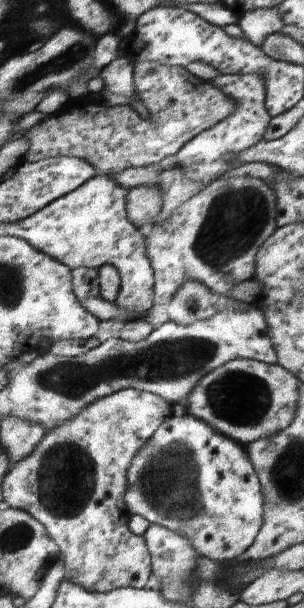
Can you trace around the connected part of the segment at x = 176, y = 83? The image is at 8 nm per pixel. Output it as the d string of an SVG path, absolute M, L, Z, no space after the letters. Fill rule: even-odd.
M139 61L133 63L133 80L130 83L129 87L137 89L139 93L140 100L142 100L143 104L146 106L149 114L151 114L151 122L149 120L144 120L141 118L141 115L137 113L134 109L128 106L114 106L107 105L103 103L103 100L93 100L91 98L91 94L86 95L85 98L79 99L71 99L69 98L68 102L61 108L57 113L48 116L44 121L31 127L25 136L30 140L29 150L26 152L26 156L24 160L27 161L40 161L49 157L79 157L80 159L90 161L92 165L97 169L97 174L99 175L107 175L111 177L113 174L117 174L118 172L125 171L126 168L131 167L150 167L151 165L157 166L159 160L163 160L165 156L168 154L177 154L177 151L181 150L187 142L190 142L194 136L201 134L201 132L205 131L206 128L213 127L214 124L222 122L223 119L226 119L227 115L232 115L234 111L235 104L230 97L226 95L221 89L218 89L211 81L205 80L202 76L197 76L192 74L188 68L183 67L170 67L169 65L162 65L158 62L153 61Z

